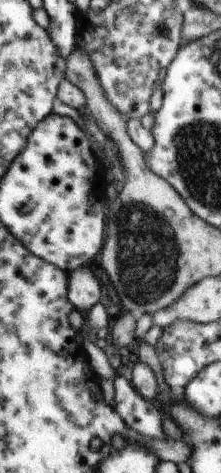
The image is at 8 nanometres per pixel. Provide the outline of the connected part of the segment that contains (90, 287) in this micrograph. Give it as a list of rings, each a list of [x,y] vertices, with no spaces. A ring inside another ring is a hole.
[[[89,267],[68,272],[67,297],[76,310],[90,310],[100,300],[100,283]]]

